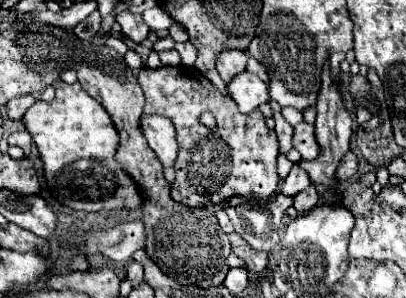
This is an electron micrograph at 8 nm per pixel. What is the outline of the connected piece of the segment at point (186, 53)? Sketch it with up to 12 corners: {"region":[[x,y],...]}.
{"region":[[176,44],[184,66],[194,66],[198,50],[190,44]]}

